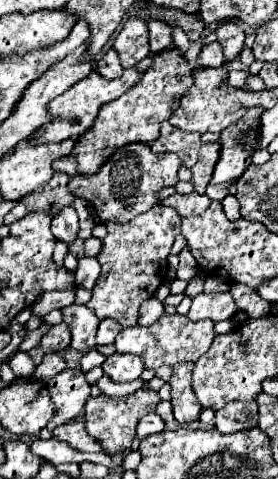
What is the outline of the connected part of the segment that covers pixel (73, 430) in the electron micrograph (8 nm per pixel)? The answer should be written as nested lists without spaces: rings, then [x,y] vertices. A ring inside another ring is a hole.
[[[70,421],[70,423],[64,423],[64,425],[56,427],[54,429],[54,439],[68,443],[76,451],[96,451],[96,453],[104,451],[102,445],[94,437],[88,435],[82,421]]]

